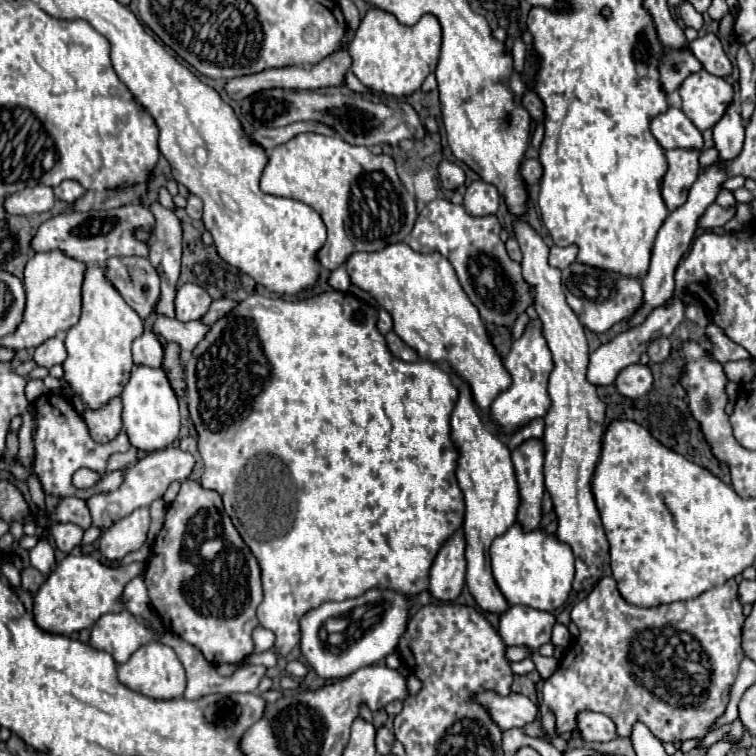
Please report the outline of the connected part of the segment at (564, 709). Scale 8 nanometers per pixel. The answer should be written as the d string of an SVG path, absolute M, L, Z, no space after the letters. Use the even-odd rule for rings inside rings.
M602 578L594 590L584 598L580 600L574 608L572 608L572 622L578 626L580 634L578 638L570 644L570 648L564 652L562 660L560 660L560 666L558 670L548 678L544 680L544 690L542 690L542 698L544 698L544 704L548 706L550 712L554 712L556 716L556 732L558 734L564 734L568 736L570 730L576 728L576 720L578 720L578 714L580 712L602 712L606 716L610 716L616 726L618 726L618 734L620 736L630 736L632 734L632 726L636 722L644 722L650 732L660 740L660 742L682 742L682 740L692 740L692 738L704 738L708 734L708 730L712 728L714 720L720 718L726 710L726 704L728 704L728 696L730 696L730 688L738 676L738 664L740 660L744 658L744 652L742 652L742 646L740 646L740 638L742 638L742 624L744 624L744 614L742 614L742 604L738 602L738 584L736 580L728 580L726 584L722 586L716 586L704 594L700 594L698 598L692 598L688 602L674 602L674 604L662 604L662 606L654 606L654 608L638 608L638 606L632 606L628 604L620 592L618 592L618 586L616 586L616 580L614 578Z

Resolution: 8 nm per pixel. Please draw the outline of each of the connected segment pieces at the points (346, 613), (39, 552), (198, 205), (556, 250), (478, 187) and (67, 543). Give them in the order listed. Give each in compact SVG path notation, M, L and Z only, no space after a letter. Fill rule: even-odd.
M372 588L358 598L342 602L324 602L318 608L308 610L300 618L300 652L308 666L326 680L344 680L364 666L372 666L394 654L402 634L406 632L410 614L410 598L396 590ZM342 618L338 632L326 626L326 620ZM330 642L330 644L328 644Z
M40 540L32 550L30 550L30 562L34 568L38 568L42 574L48 574L54 566L54 550L48 540Z
M188 194L188 204L186 204L186 212L190 218L200 220L202 218L202 200L194 194Z
M552 246L550 248L550 266L562 270L562 268L570 266L576 260L576 254L578 254L578 248L576 246L566 246L566 248Z
M476 180L466 186L464 194L464 208L470 216L488 216L496 214L500 206L500 194L496 186L486 184L482 180Z
M52 524L50 526L50 536L54 538L56 546L62 552L72 552L72 548L76 548L82 542L82 534L84 530L76 524Z

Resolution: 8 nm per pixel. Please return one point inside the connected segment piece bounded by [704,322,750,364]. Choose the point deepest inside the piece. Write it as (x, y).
(722, 349)

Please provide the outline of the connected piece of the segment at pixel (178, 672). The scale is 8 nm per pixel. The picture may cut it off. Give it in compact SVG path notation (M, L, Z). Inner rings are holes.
M152 640L142 648L138 648L128 662L118 664L116 672L118 672L118 680L124 686L140 694L146 694L150 698L180 698L186 688L186 674L184 674L182 662L178 660L176 652L170 646L158 640Z

